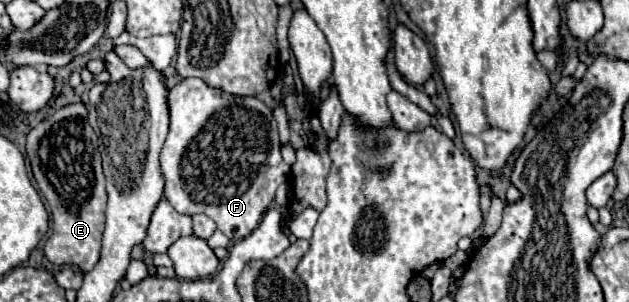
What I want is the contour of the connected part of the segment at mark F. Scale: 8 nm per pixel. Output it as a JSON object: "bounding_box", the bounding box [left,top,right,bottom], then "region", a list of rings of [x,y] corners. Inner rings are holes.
{"bounding_box":[161,78,289,240],"region":[[[185,78],[169,90],[169,112],[171,126],[161,150],[165,198],[177,212],[187,216],[205,214],[229,240],[243,240],[259,226],[263,212],[275,200],[277,188],[289,176],[289,166],[279,152],[277,122],[271,108],[257,98],[233,96],[207,86],[203,80]]]}

